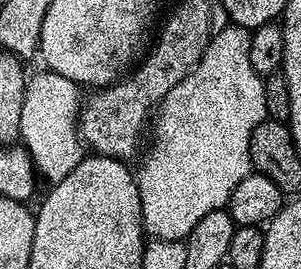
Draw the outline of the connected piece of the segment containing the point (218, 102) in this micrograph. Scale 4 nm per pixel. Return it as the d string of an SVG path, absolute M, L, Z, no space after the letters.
M227 24L224 30L216 29L211 36L211 42L205 48L203 58L190 72L185 76L185 80L181 80L181 84L177 84L157 107L157 113L153 118L153 130L155 126L155 135L150 135L149 145L146 147L145 153L142 155L143 167L137 170L137 181L139 184L139 195L141 196L141 212L143 213L143 229L152 239L160 238L161 240L169 240L170 242L178 242L186 239L189 232L193 232L193 228L197 228L197 220L201 220L201 216L209 216L209 212L221 210L226 207L228 200L233 196L233 188L237 188L237 184L241 184L241 180L245 180L245 176L252 173L251 153L249 152L249 140L253 136L253 128L257 128L257 124L268 121L268 114L265 108L265 88L264 75L253 72L253 64L249 64L249 44L251 43L251 31L243 29L242 26Z

